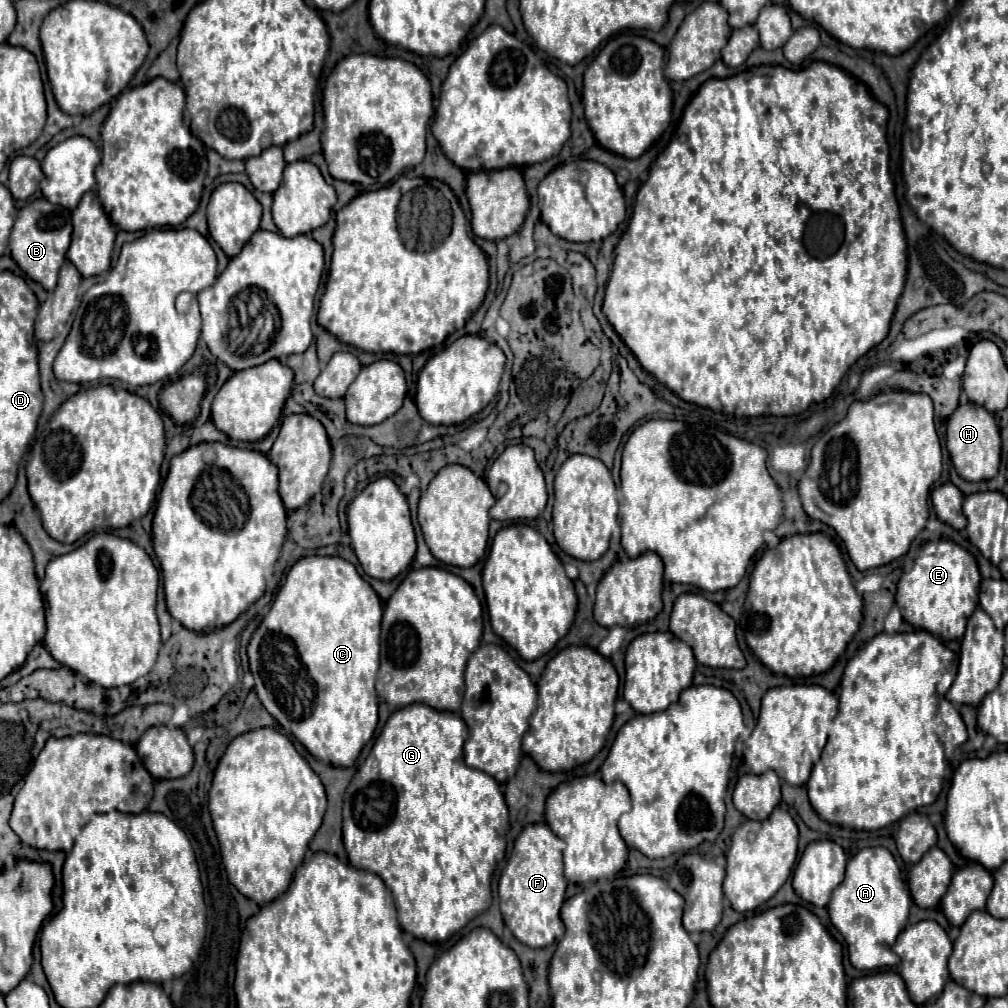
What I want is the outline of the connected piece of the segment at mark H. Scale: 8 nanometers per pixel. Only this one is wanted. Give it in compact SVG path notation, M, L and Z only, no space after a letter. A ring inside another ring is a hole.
M962 403L948 419L946 431L946 447L950 451L952 463L962 479L966 481L982 481L992 479L1000 467L1000 429L990 411L976 403Z

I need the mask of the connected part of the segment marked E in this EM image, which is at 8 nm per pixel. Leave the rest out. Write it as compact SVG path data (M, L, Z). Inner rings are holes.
M950 539L930 541L922 547L922 553L916 557L914 567L904 573L898 581L896 605L904 621L924 629L940 639L960 639L972 611L978 607L978 585L980 571L974 557Z

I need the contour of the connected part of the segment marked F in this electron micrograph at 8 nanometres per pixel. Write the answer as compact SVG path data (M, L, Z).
M532 823L518 835L512 855L500 875L500 911L514 937L528 947L546 947L562 939L566 927L560 919L566 879L562 871L562 843L546 823Z

